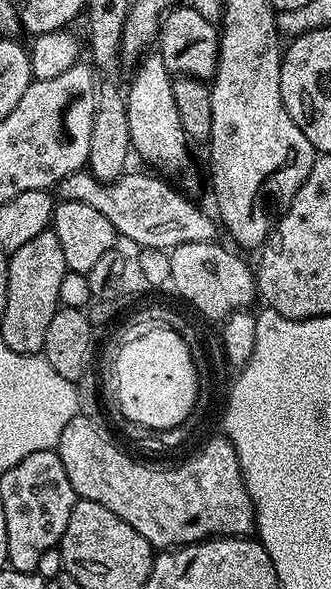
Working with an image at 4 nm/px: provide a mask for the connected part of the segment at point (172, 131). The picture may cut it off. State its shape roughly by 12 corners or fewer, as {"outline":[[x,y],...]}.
{"outline":[[155,51],[125,89],[131,148],[179,173],[189,138]]}

